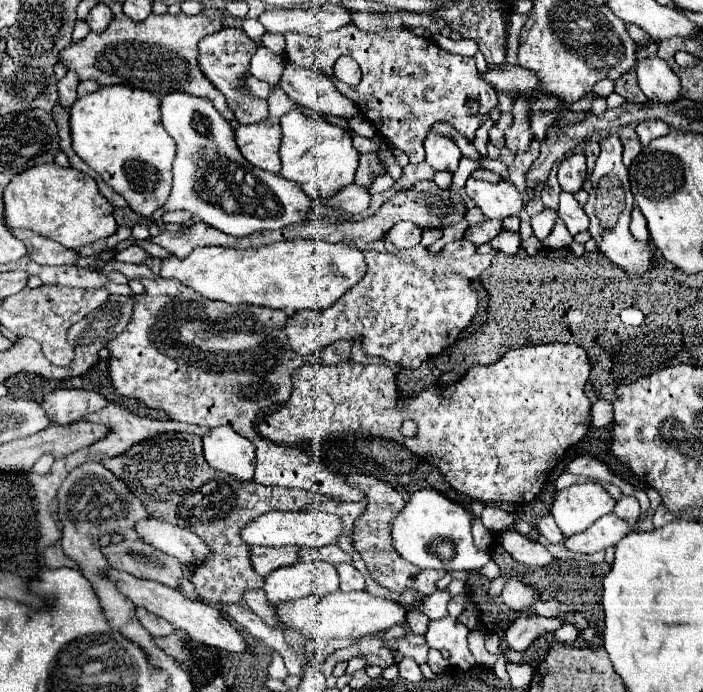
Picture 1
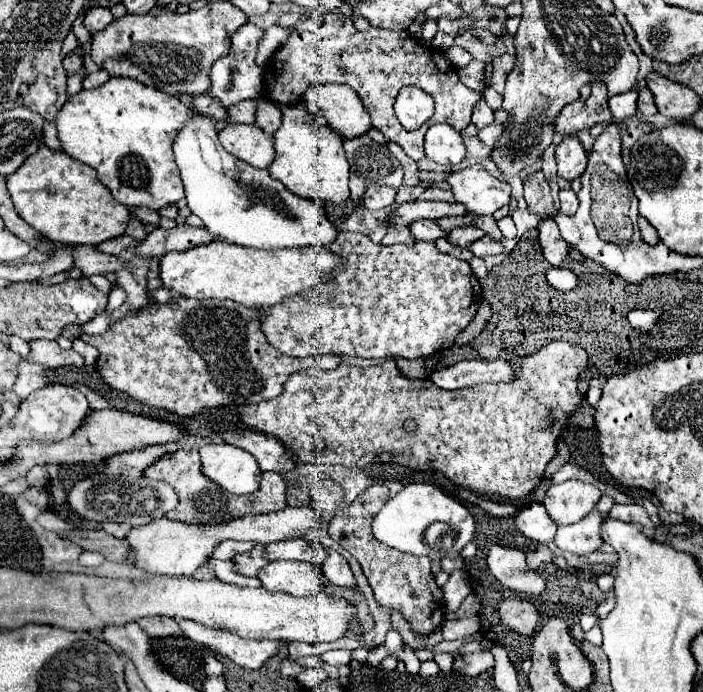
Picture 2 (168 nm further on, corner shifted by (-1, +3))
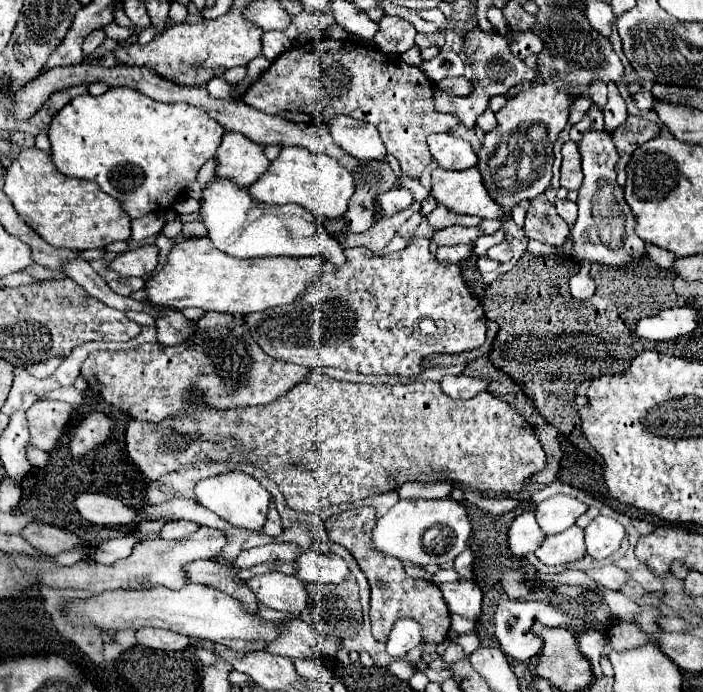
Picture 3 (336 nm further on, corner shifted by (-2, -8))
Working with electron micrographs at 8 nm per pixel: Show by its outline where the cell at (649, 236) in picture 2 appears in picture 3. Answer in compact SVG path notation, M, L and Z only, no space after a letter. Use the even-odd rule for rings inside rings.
M646 245L646 251L648 251L650 259L652 259L656 265L664 267L664 269L670 269L670 267L674 265L674 261L676 261L676 255L672 255L670 251L664 251L664 249L660 249L660 247Z

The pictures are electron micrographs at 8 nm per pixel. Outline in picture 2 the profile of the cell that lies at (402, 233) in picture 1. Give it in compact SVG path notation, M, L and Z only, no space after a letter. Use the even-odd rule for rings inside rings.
M417 220L409 228L411 228L411 234L413 234L415 240L431 240L431 242L435 242L437 238L447 236L447 232L443 232L433 220Z

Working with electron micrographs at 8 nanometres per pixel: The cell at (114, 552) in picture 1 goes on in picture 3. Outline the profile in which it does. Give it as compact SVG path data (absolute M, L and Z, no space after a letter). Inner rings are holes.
M32 521L28 523L20 535L38 551L46 553L46 555L58 555L62 551L72 549L74 545L82 545L82 541L74 535L68 533L60 527L48 525L48 523L40 523L40 521Z

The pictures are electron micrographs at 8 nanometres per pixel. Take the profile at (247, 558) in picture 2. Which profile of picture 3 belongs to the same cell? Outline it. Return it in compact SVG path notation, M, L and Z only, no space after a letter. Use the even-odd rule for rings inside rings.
M192 561L184 569L188 575L188 583L216 587L228 595L234 595L234 599L240 599L240 603L244 603L244 607L248 607L248 611L258 611L256 597L246 587L246 583L236 577L236 573L230 567L218 565L214 561Z

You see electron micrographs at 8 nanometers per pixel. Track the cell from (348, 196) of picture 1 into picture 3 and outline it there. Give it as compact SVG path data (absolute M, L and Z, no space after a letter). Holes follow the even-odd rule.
M398 187L398 189L392 189L388 193L382 193L380 199L378 199L378 205L380 205L384 217L390 217L390 215L398 213L398 211L410 207L412 203L414 203L414 197L404 187Z

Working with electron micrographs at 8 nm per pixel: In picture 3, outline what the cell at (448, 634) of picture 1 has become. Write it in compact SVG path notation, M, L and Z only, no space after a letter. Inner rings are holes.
M470 581L444 583L440 585L440 589L444 593L450 613L462 615L466 619L478 619L484 593L476 583L470 583Z

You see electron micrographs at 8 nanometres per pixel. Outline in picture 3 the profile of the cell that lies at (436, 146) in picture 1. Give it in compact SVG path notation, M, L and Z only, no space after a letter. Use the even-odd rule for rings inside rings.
M436 133L428 137L428 147L432 157L444 169L470 169L478 163L478 157L468 141L452 135L452 133Z

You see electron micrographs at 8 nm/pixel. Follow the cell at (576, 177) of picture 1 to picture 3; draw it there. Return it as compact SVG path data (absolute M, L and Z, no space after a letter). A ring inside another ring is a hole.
M566 141L562 145L562 177L560 185L570 189L578 189L582 183L582 171L580 171L580 151L574 141Z

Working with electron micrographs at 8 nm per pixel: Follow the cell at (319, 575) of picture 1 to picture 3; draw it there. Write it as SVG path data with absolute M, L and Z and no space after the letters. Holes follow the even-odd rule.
M274 571L274 573L252 577L246 581L246 585L256 595L258 603L270 609L300 613L308 601L304 583L296 575L284 575Z

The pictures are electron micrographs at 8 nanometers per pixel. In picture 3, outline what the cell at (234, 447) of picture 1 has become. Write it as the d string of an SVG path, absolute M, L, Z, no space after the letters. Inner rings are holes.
M230 471L230 473L218 475L218 477L202 479L196 485L196 499L202 507L214 511L220 519L228 521L230 525L234 525L242 531L248 531L248 533L262 533L262 527L266 521L266 511L270 505L270 493L252 475L242 473L242 471Z

